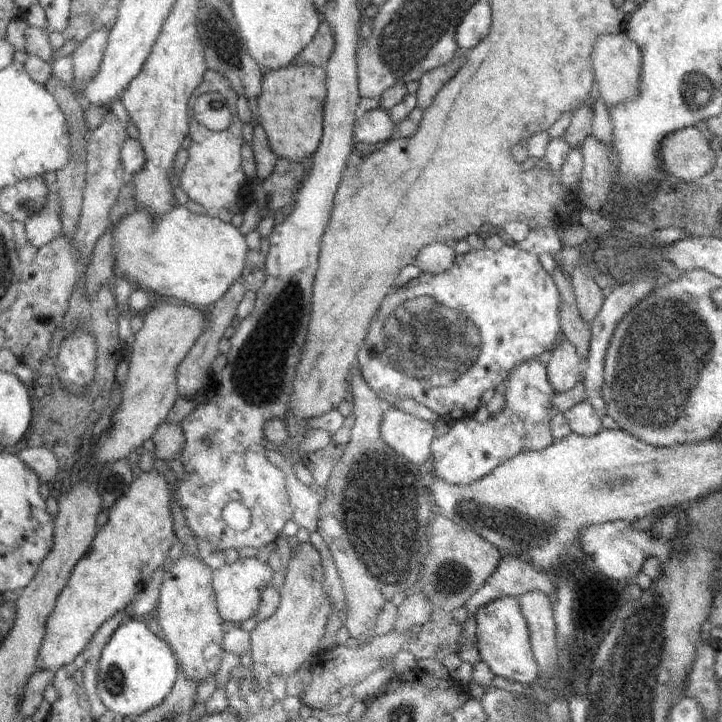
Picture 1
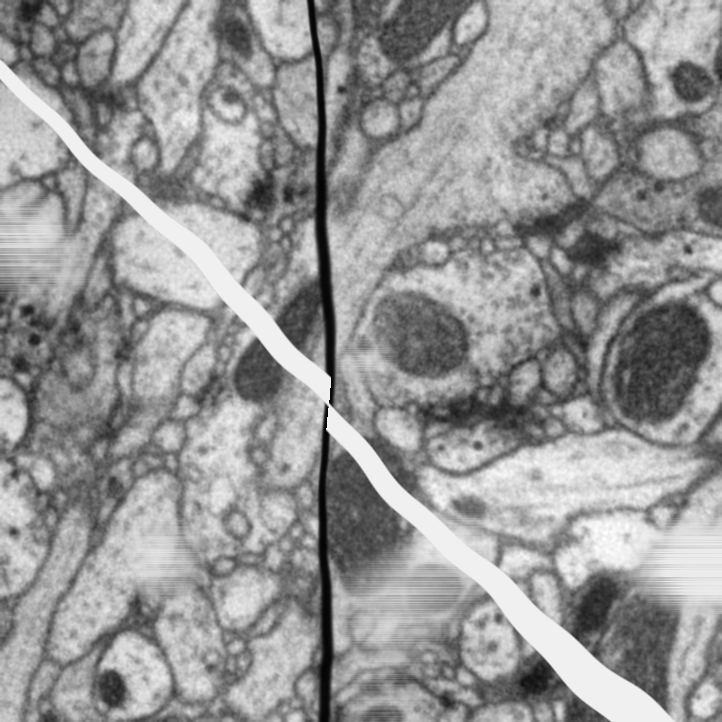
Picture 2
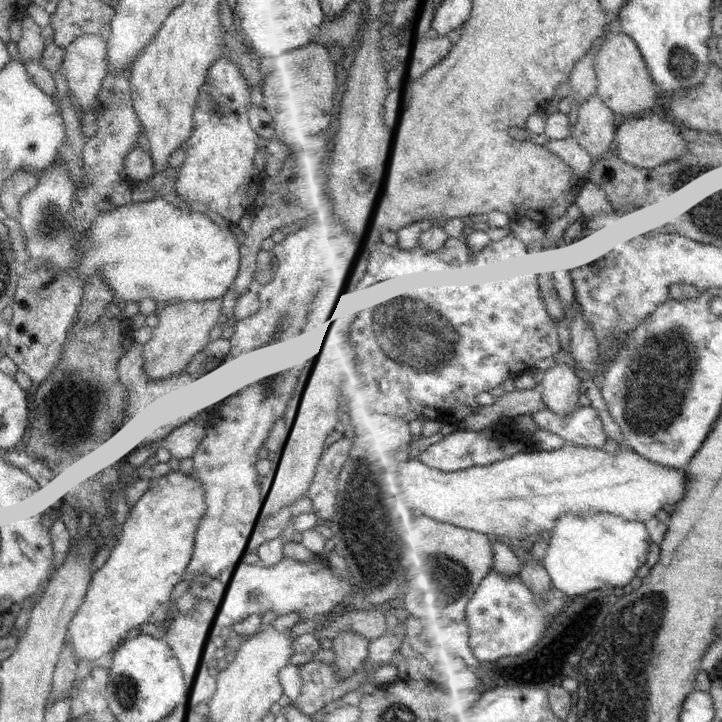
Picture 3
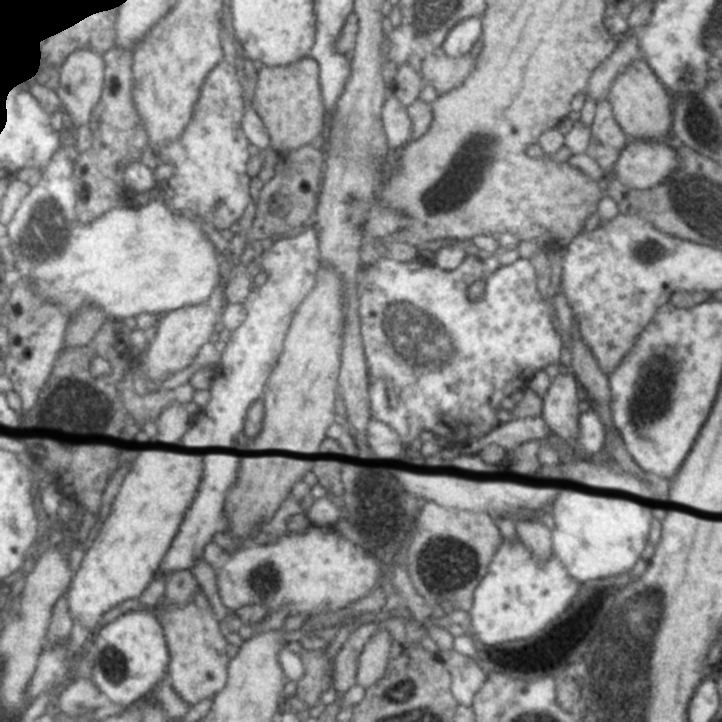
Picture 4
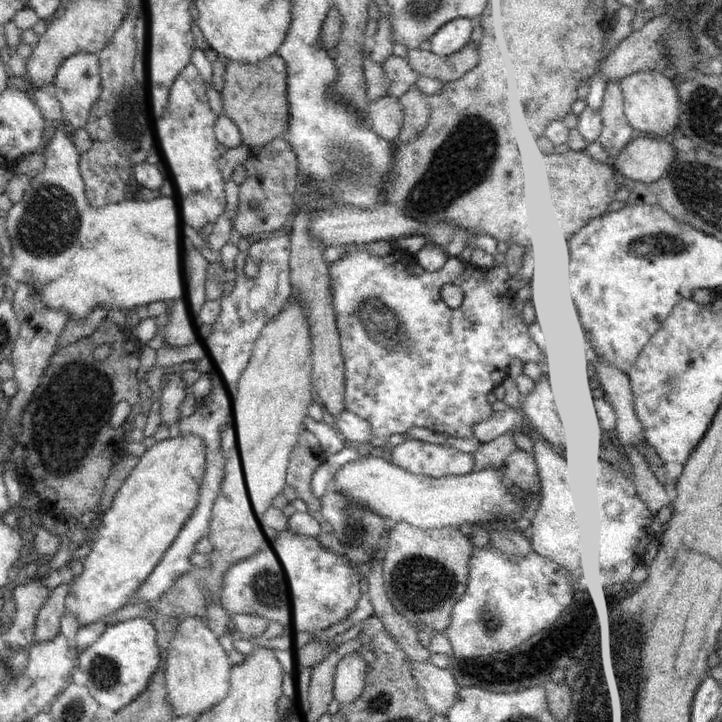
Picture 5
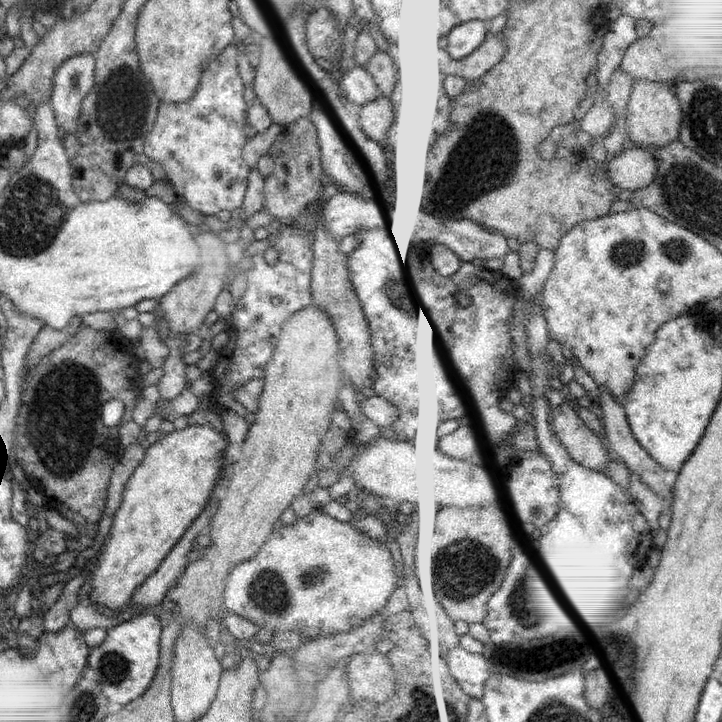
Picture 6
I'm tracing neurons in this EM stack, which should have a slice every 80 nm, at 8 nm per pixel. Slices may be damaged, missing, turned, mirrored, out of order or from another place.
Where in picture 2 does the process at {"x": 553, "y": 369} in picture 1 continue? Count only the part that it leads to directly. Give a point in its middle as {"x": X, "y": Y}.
{"x": 560, "y": 371}

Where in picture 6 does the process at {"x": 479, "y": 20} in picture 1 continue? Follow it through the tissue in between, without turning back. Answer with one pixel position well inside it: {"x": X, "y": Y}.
{"x": 462, "y": 42}

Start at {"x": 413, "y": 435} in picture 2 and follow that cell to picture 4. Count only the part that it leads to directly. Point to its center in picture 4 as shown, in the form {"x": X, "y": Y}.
{"x": 387, "y": 444}

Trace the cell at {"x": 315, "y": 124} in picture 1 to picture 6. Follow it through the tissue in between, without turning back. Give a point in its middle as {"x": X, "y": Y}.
{"x": 285, "y": 79}

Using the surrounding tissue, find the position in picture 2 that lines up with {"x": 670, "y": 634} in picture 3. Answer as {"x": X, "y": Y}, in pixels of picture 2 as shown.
{"x": 684, "y": 622}

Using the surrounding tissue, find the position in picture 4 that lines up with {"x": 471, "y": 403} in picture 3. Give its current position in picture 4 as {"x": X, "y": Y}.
{"x": 476, "y": 417}

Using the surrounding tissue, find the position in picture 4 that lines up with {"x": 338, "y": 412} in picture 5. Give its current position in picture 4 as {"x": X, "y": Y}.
{"x": 360, "y": 417}

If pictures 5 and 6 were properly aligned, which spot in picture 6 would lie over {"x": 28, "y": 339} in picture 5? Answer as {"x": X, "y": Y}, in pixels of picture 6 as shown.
{"x": 11, "y": 338}

